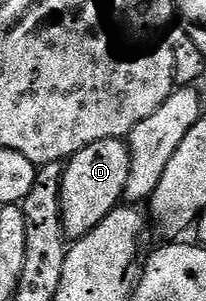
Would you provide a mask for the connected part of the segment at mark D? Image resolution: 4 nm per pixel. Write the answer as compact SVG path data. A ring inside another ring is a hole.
M102 140L85 146L76 156L66 161L61 177L61 222L68 241L80 240L93 230L107 215L120 207L125 182L129 182L131 151L123 140Z

